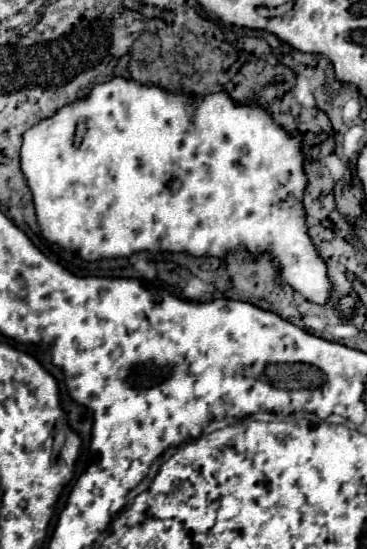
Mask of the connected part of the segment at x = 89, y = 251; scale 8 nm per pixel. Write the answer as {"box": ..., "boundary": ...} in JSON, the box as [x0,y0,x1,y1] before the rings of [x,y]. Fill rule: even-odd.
{"box":[19,76,331,304],"boundary":[[[115,76],[107,82],[97,84],[85,98],[79,98],[71,104],[65,104],[59,108],[51,118],[45,118],[31,126],[23,134],[23,144],[19,150],[19,164],[21,172],[27,180],[27,186],[33,194],[35,210],[37,210],[37,222],[41,228],[41,234],[53,242],[59,244],[63,250],[77,252],[85,262],[95,262],[103,258],[129,258],[135,252],[187,252],[191,256],[215,256],[223,258],[237,250],[247,250],[251,258],[255,260],[257,254],[269,252],[273,254],[273,262],[277,266],[277,282],[283,286],[293,288],[299,296],[303,296],[309,302],[315,304],[327,304],[331,298],[331,280],[327,276],[327,266],[321,260],[317,248],[313,246],[313,240],[309,236],[309,228],[305,224],[305,210],[303,210],[303,192],[307,188],[307,174],[303,170],[305,154],[303,154],[303,138],[287,132],[283,126],[279,126],[271,112],[265,110],[259,102],[253,104],[237,104],[227,92],[215,92],[202,98],[194,98],[185,92],[171,92],[167,88],[159,86],[143,86],[135,80]],[[85,118],[87,128],[83,134],[83,140],[77,144],[77,120]]]}

